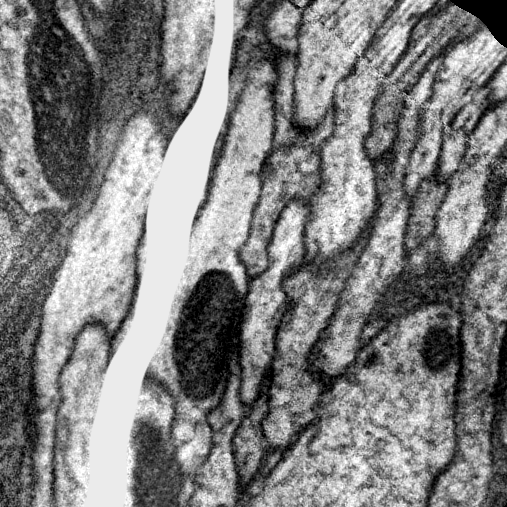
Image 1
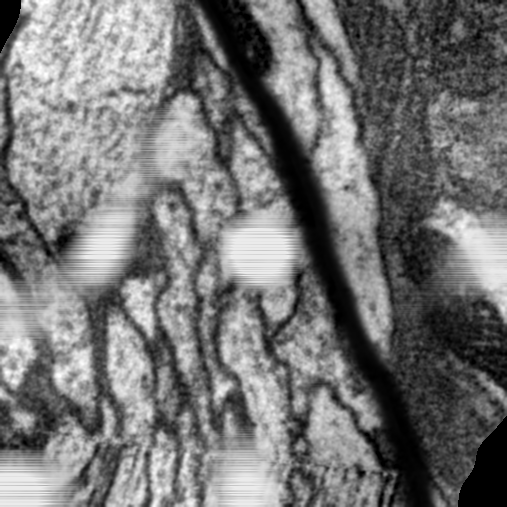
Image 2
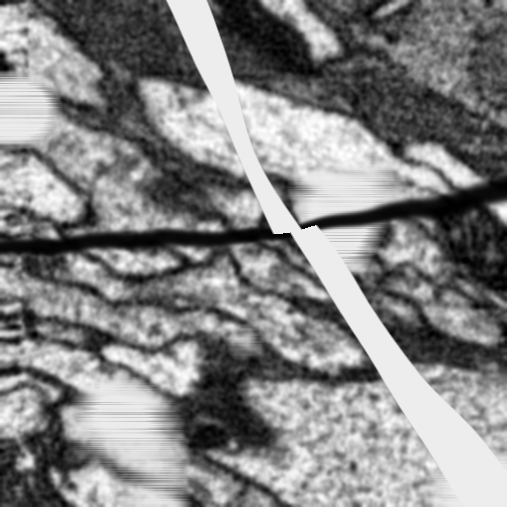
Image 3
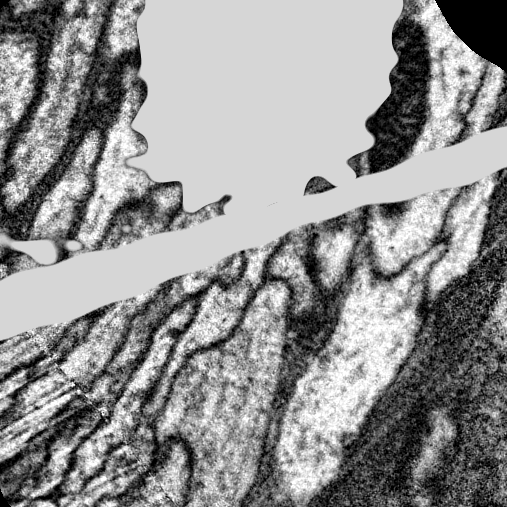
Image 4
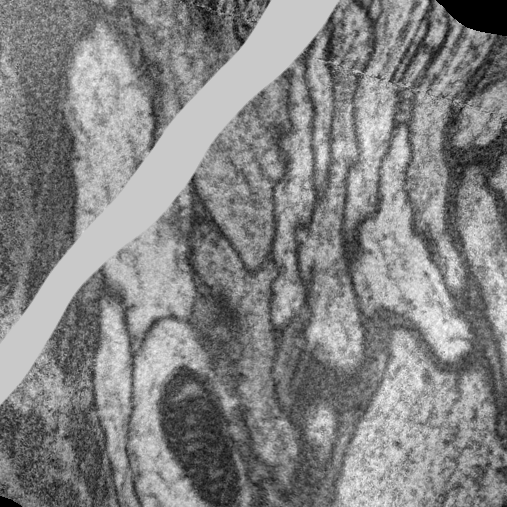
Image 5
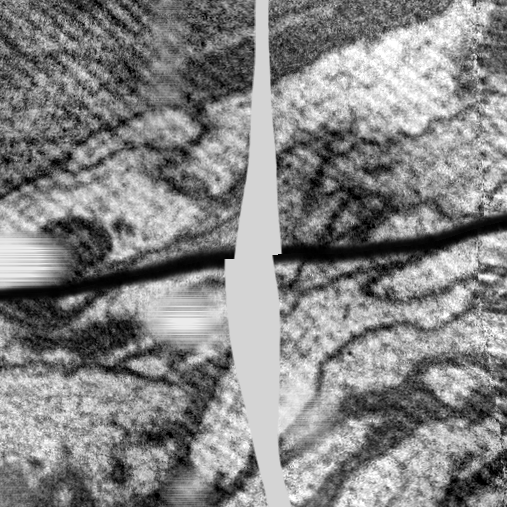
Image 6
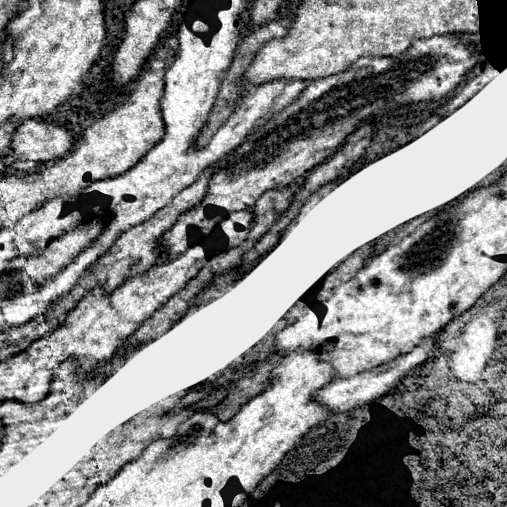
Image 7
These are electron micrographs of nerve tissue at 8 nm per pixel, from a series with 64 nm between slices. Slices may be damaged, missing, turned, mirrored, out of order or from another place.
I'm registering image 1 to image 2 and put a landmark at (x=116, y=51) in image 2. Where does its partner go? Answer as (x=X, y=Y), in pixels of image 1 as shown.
(x=316, y=506)

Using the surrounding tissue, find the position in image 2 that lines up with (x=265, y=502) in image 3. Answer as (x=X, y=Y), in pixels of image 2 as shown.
(x=8, y=196)

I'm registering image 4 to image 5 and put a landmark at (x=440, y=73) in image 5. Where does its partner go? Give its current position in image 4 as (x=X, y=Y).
(x=20, y=358)

